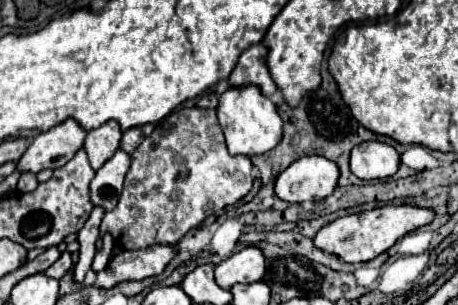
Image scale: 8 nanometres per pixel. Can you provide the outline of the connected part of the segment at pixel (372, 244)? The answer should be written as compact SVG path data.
M390 204L390 206L374 208L368 212L358 212L358 214L348 214L348 216L336 218L334 222L324 226L316 234L314 244L324 252L340 256L344 262L360 264L360 262L374 260L376 256L386 252L390 246L394 246L394 242L400 240L404 234L414 232L416 228L422 228L422 226L430 224L432 220L434 220L434 210L430 210L430 208L408 206L408 204L400 204L400 206Z

